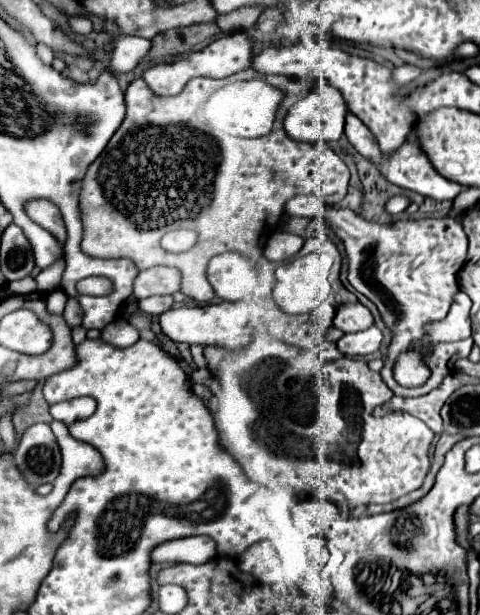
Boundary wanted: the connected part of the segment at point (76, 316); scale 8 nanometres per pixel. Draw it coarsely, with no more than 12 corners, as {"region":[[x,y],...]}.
{"region":[[70,297],[64,309],[64,319],[70,327],[82,323],[82,307]]}

